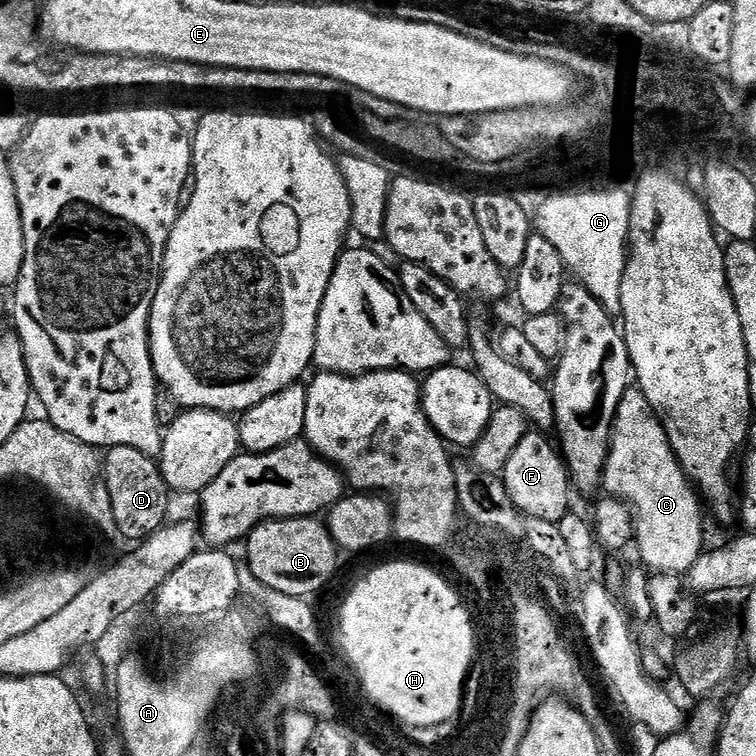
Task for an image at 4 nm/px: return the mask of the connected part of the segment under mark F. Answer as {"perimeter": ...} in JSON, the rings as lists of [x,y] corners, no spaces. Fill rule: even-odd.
{"perimeter":[[[529,430],[518,442],[514,454],[510,454],[510,462],[506,462],[502,479],[508,496],[516,511],[528,520],[541,520],[559,525],[560,520],[573,507],[572,496],[574,489],[568,474],[568,465],[557,445],[547,440],[545,433],[540,430]]]}

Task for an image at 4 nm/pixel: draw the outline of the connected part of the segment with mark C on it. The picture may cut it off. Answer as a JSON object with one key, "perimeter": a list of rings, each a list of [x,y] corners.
{"perimeter":[[[629,386],[618,406],[602,488],[607,495],[617,496],[631,506],[636,521],[634,544],[640,547],[643,563],[653,573],[685,574],[691,570],[706,548],[706,508],[682,470],[655,410],[646,402],[639,387]]]}

